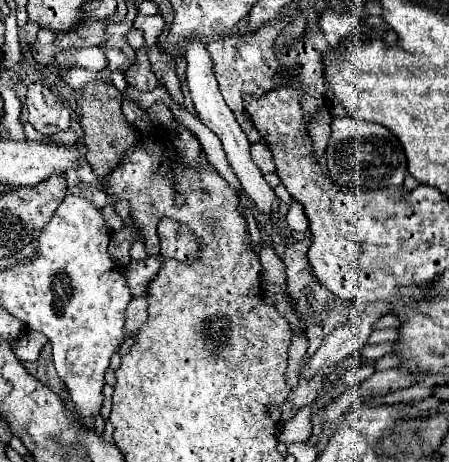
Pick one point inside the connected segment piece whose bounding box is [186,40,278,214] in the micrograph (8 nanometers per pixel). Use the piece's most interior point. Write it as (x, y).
(210, 106)

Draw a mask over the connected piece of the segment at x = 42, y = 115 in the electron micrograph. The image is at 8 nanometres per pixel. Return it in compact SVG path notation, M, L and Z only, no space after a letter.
M40 82L28 84L26 108L28 122L44 136L52 136L70 128L72 114L66 106L66 100L56 96L50 88Z

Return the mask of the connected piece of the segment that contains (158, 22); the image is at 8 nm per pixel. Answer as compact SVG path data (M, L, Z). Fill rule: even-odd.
M138 14L134 18L132 26L144 32L146 48L150 48L150 46L156 44L156 38L164 32L164 18L160 14L156 14L156 16L142 16L142 14Z

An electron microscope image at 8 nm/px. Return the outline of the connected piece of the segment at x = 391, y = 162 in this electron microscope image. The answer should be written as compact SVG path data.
M342 116L332 120L332 136L326 148L326 166L332 180L344 188L384 188L402 186L406 174L406 154L402 154L402 144L398 138L386 138L386 128L376 122L358 120L352 116Z

